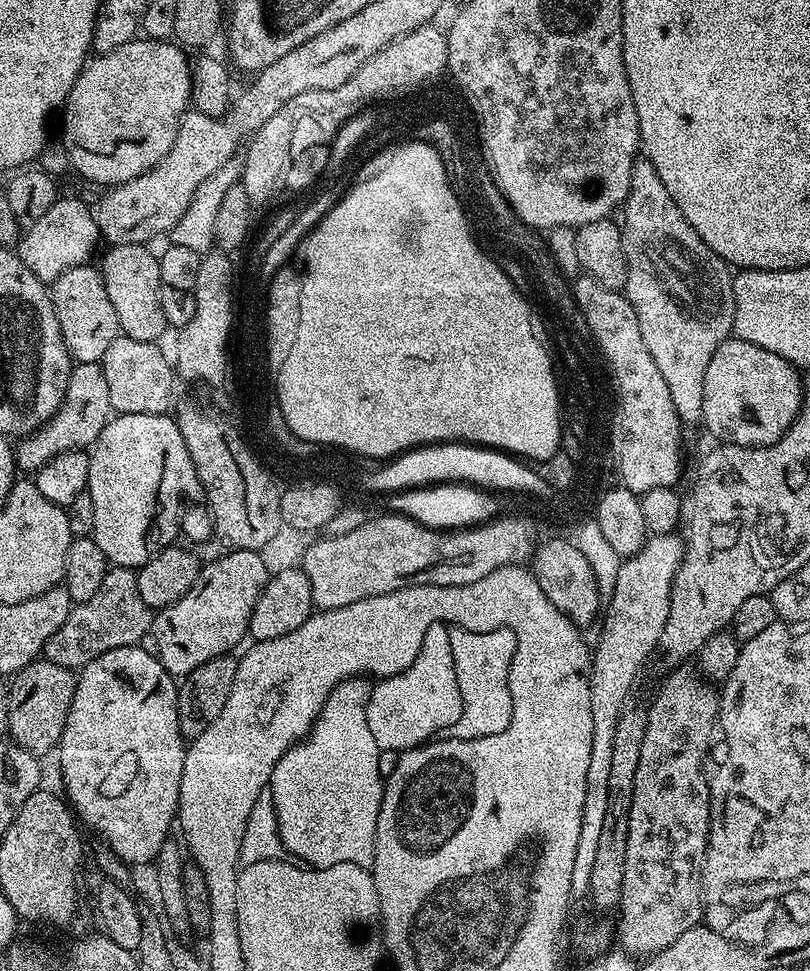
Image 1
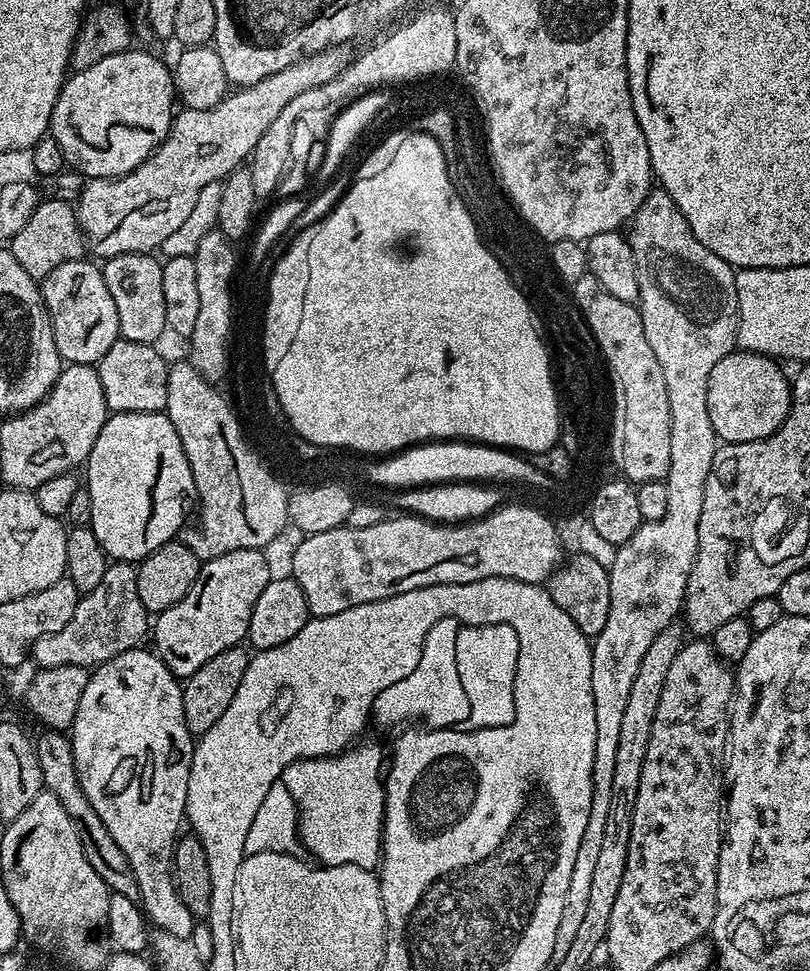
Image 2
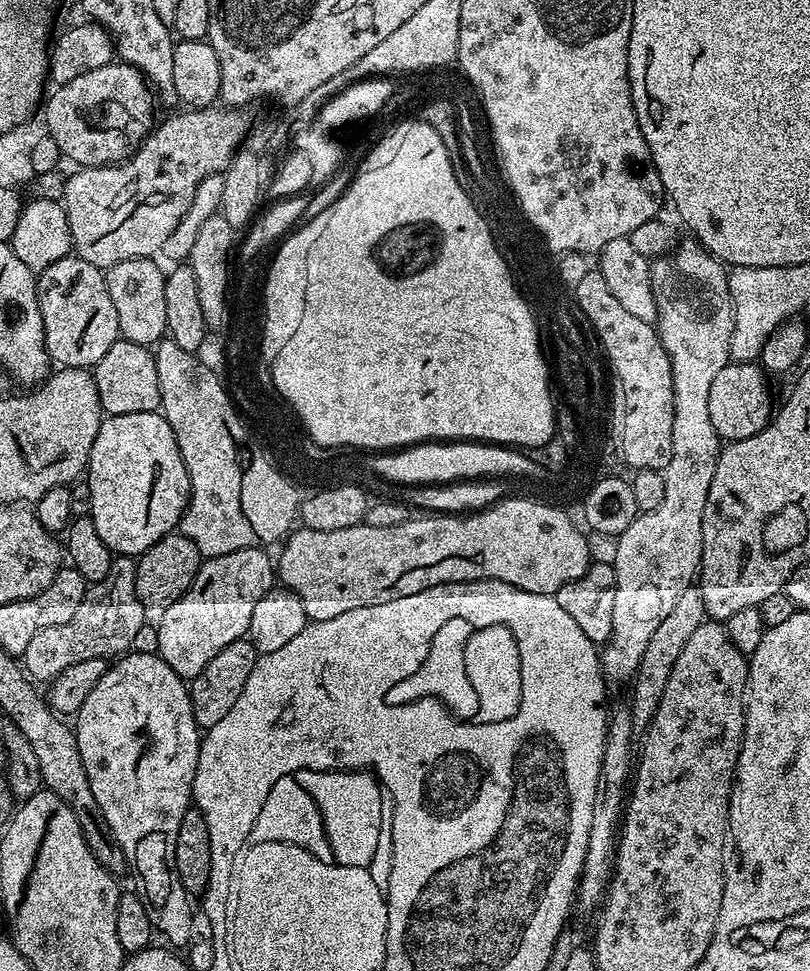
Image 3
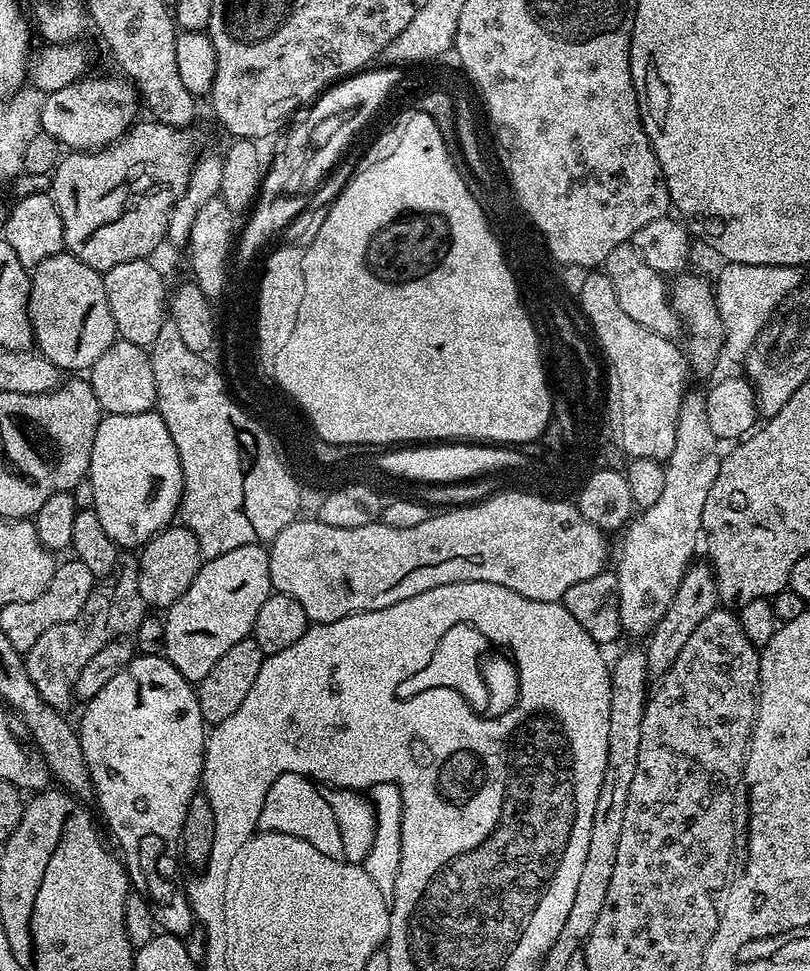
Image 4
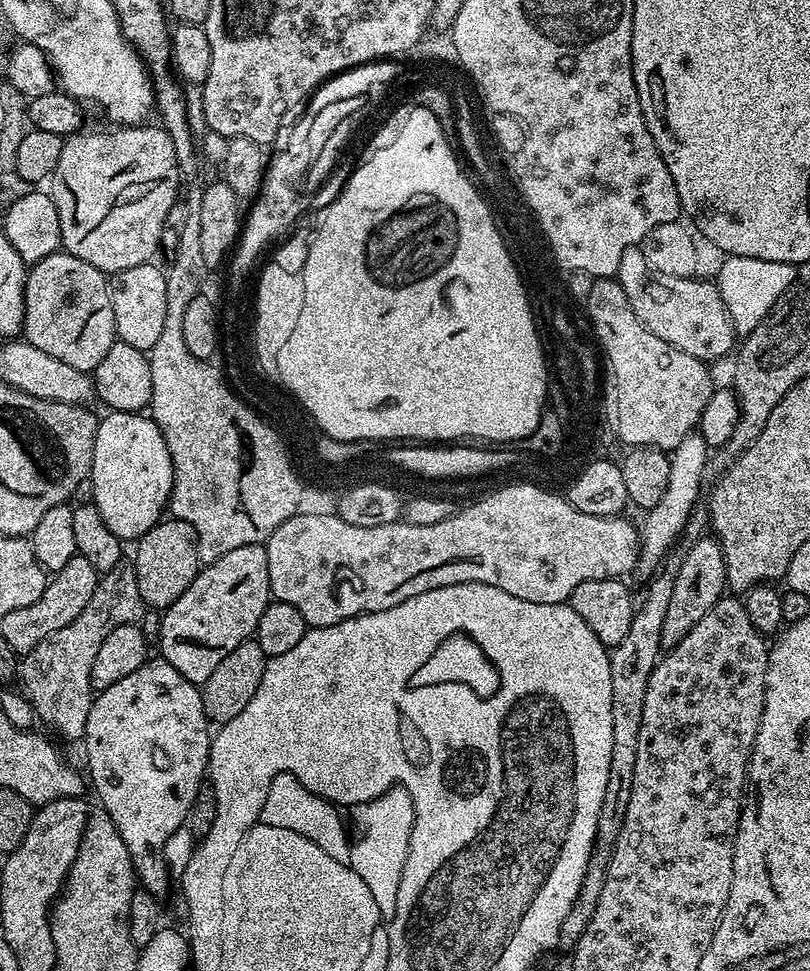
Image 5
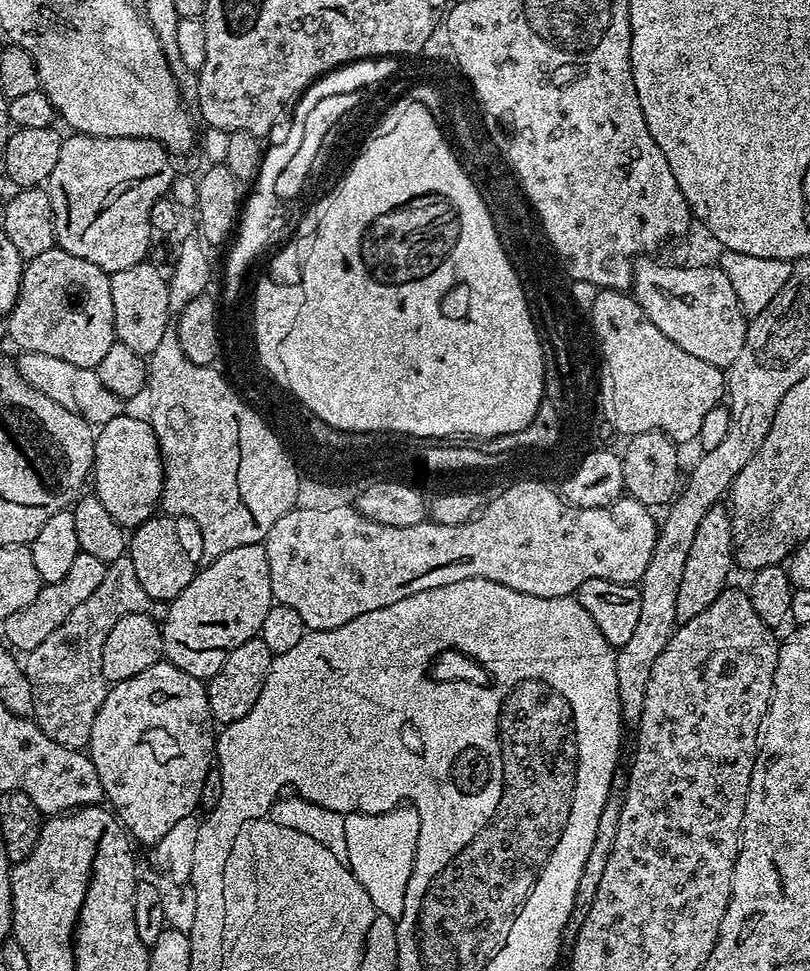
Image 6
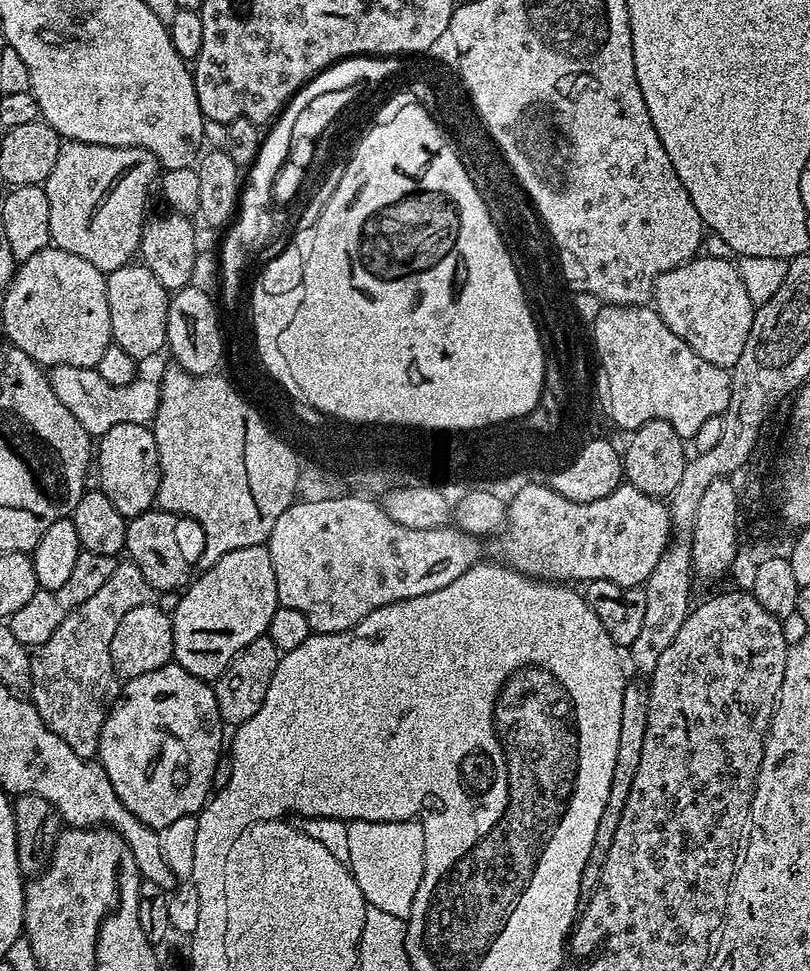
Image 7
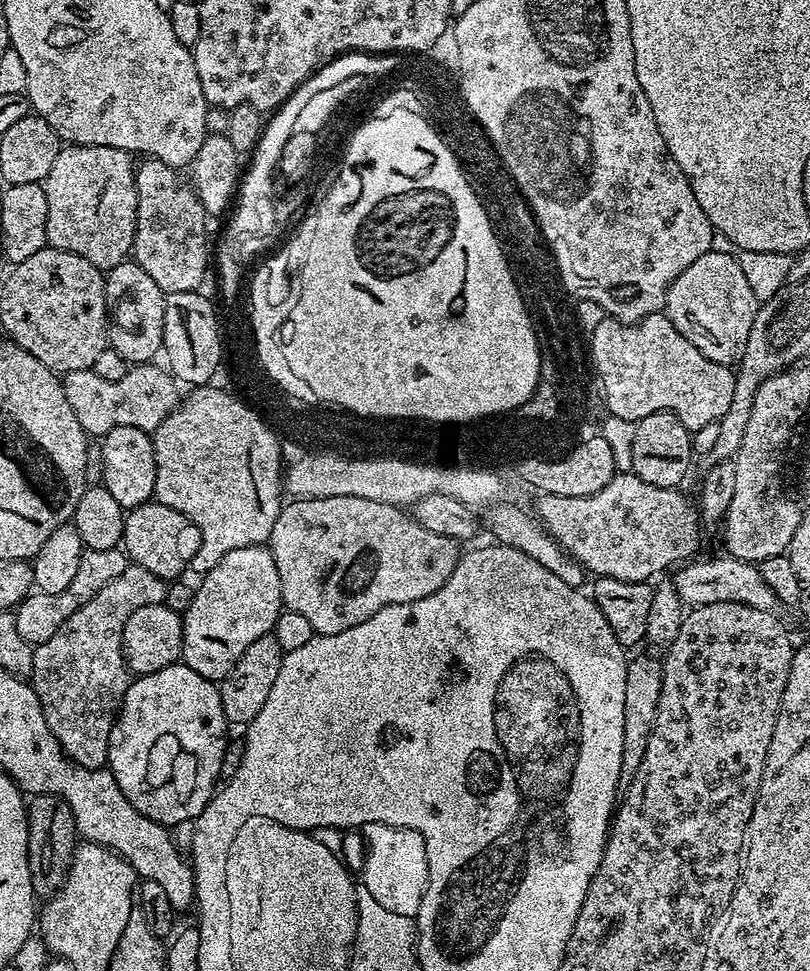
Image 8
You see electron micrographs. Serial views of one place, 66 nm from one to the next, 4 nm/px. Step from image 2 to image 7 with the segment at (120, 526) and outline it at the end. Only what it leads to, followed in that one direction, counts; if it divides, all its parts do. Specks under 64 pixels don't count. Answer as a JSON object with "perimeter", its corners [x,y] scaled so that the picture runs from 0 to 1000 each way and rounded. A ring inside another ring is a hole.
{"perimeter":[[[151,435],[146,439],[141,439],[141,443],[131,443],[131,447],[122,450],[116,478],[122,482],[125,488],[122,506],[128,507],[131,513],[136,513],[136,517],[141,517],[141,525],[146,525],[146,529],[162,533],[184,526],[193,519],[193,510],[198,499],[198,473],[193,452],[183,437]]]}

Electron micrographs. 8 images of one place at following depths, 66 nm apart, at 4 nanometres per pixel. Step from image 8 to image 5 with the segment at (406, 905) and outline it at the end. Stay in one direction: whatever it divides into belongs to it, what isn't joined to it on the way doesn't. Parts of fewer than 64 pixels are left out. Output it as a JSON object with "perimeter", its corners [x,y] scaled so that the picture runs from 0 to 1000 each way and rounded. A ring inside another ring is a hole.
{"perimeter":[[[483,808],[467,819],[441,825],[435,834],[435,847],[442,855],[442,863],[433,868],[433,888],[438,896],[467,930],[473,946],[481,947],[490,936],[491,912],[505,880],[506,859],[510,857],[514,835],[509,819],[494,808]]]}

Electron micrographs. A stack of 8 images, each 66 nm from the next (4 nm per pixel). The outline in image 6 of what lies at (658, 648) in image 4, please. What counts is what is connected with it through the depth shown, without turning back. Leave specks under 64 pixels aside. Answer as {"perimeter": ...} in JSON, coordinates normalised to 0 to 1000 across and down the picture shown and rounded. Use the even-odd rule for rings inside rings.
{"perimeter":[[[893,518],[879,520],[867,532],[867,539],[857,549],[857,559],[852,562],[852,571],[847,575],[847,584],[842,587],[842,600],[837,604],[836,640],[843,641],[857,636],[857,632],[867,632],[886,612],[900,605],[899,592],[906,586],[906,570],[904,567],[904,533],[900,524]]]}

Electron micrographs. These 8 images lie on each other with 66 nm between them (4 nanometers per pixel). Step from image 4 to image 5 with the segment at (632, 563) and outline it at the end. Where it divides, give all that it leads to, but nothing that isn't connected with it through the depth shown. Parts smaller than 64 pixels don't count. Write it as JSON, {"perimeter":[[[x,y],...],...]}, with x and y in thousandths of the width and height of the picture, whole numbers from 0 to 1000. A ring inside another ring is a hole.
{"perimeter":[[[862,447],[842,451],[835,461],[827,465],[827,496],[822,501],[822,509],[817,509],[812,521],[799,524],[795,541],[789,541],[790,575],[789,588],[805,591],[816,584],[815,580],[825,573],[830,559],[848,545],[851,536],[856,535],[859,518],[864,515],[864,502],[869,498],[869,485],[874,482],[874,456]]]}

